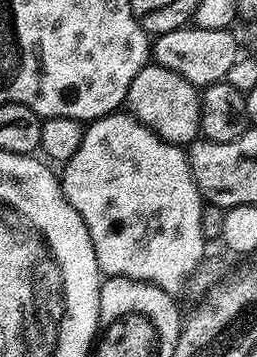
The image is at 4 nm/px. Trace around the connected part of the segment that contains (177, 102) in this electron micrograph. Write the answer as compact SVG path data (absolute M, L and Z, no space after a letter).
M148 65L141 69L141 73L137 73L137 77L133 77L133 85L129 85L125 107L130 114L140 119L150 131L157 133L165 141L190 145L201 135L200 98L200 88L185 81L185 77L173 73L173 69Z

